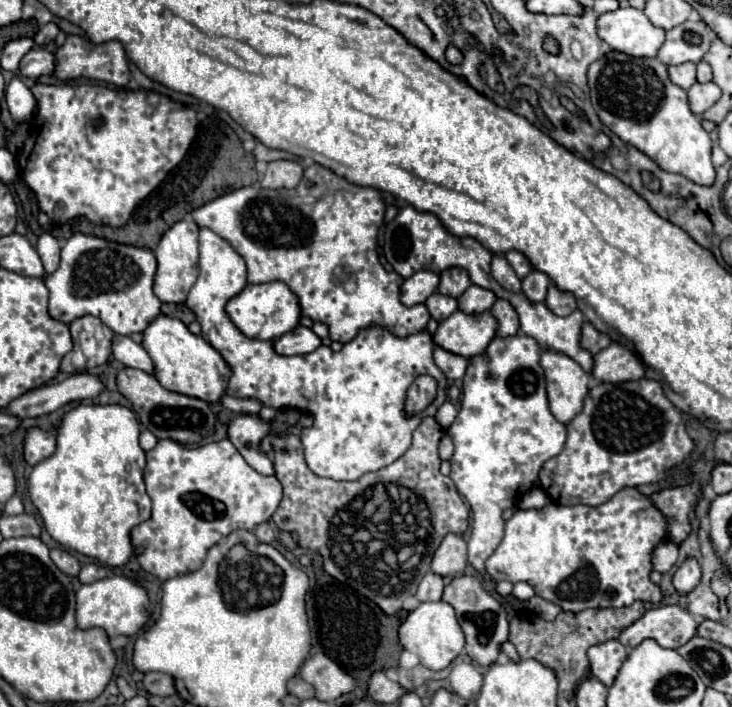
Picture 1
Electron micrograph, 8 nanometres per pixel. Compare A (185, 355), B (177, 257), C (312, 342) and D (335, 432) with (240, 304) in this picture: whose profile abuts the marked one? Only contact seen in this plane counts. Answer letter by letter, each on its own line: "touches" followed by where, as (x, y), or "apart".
A: apart
B: apart
C: touches (286, 333)
D: touches (236, 325)

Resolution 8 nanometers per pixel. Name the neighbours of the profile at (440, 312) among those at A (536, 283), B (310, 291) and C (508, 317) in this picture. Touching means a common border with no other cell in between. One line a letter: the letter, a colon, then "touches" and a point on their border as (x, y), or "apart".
A: apart
B: touches (427, 309)
C: apart

